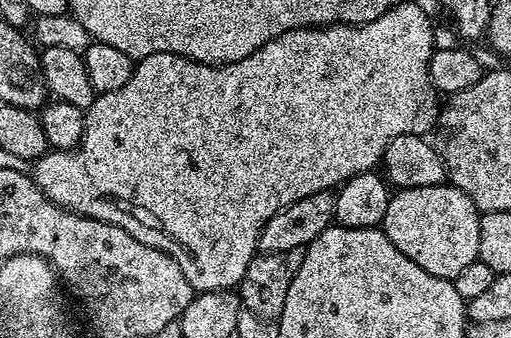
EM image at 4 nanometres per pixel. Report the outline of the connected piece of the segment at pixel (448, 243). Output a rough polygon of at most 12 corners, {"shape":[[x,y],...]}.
{"shape":[[450,183],[392,192],[383,233],[453,279],[479,256],[479,208]]}

